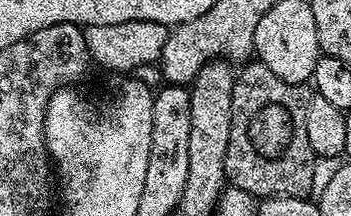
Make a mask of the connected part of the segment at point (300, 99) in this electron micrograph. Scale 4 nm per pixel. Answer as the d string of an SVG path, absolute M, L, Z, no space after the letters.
M249 62L236 73L233 81L233 105L231 106L231 138L227 138L225 178L232 187L249 192L254 198L267 196L303 196L313 191L314 154L311 142L307 142L307 106L310 89L305 84L283 82L275 78L267 66Z

